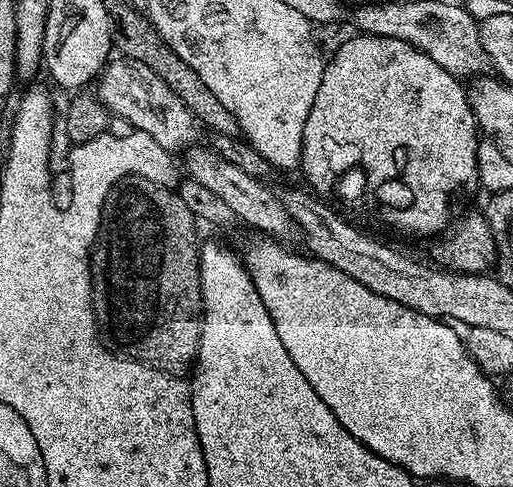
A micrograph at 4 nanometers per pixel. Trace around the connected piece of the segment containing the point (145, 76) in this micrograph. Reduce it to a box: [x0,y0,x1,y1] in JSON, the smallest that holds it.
[98,55,194,151]

